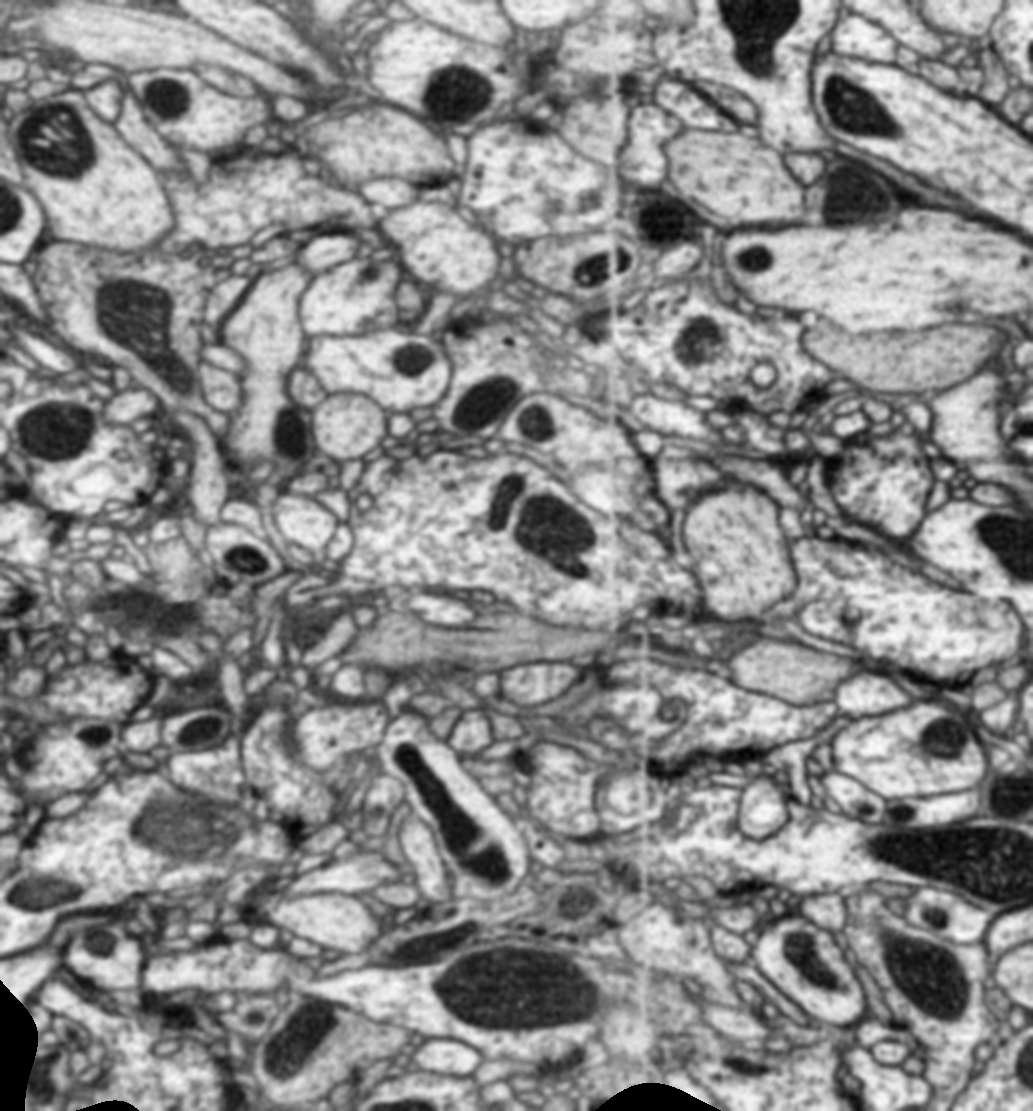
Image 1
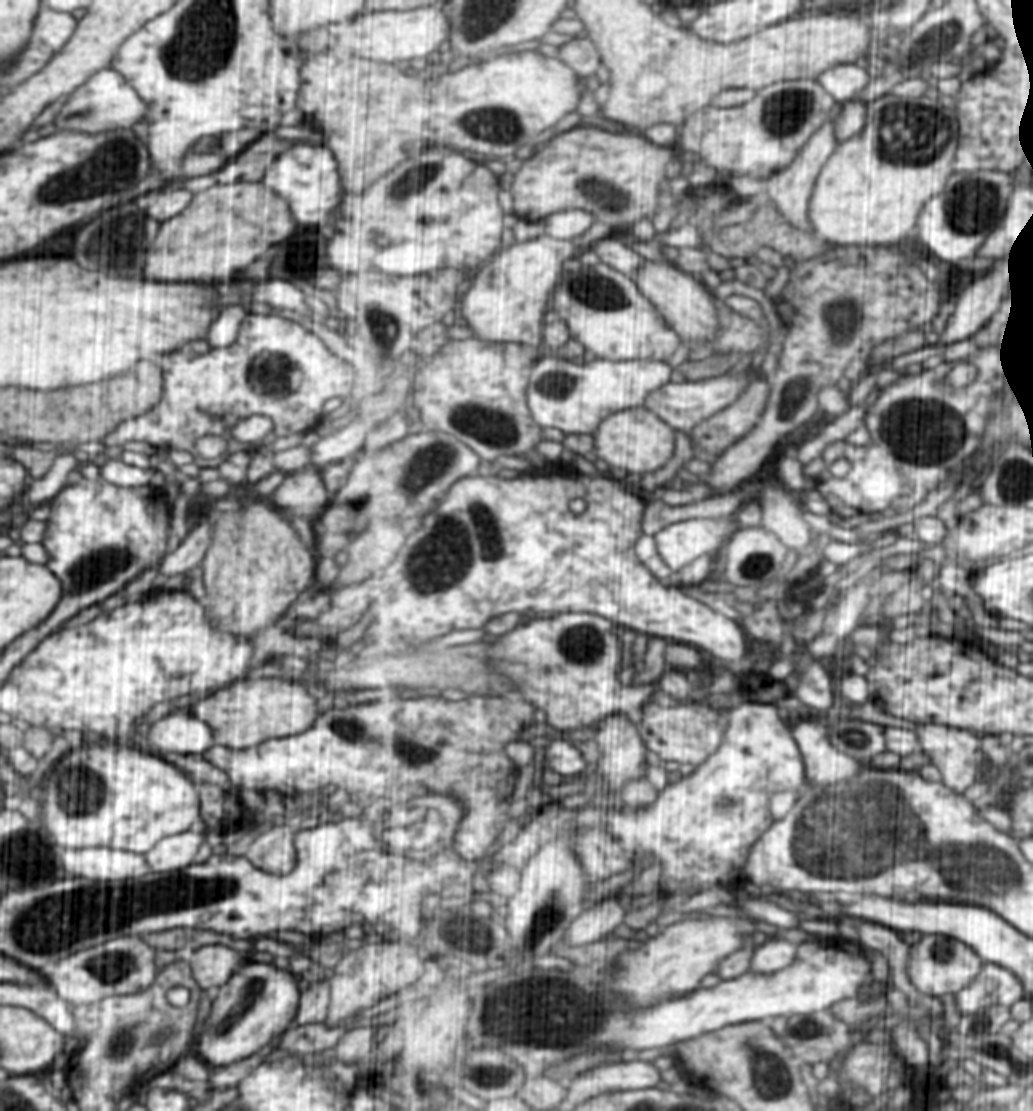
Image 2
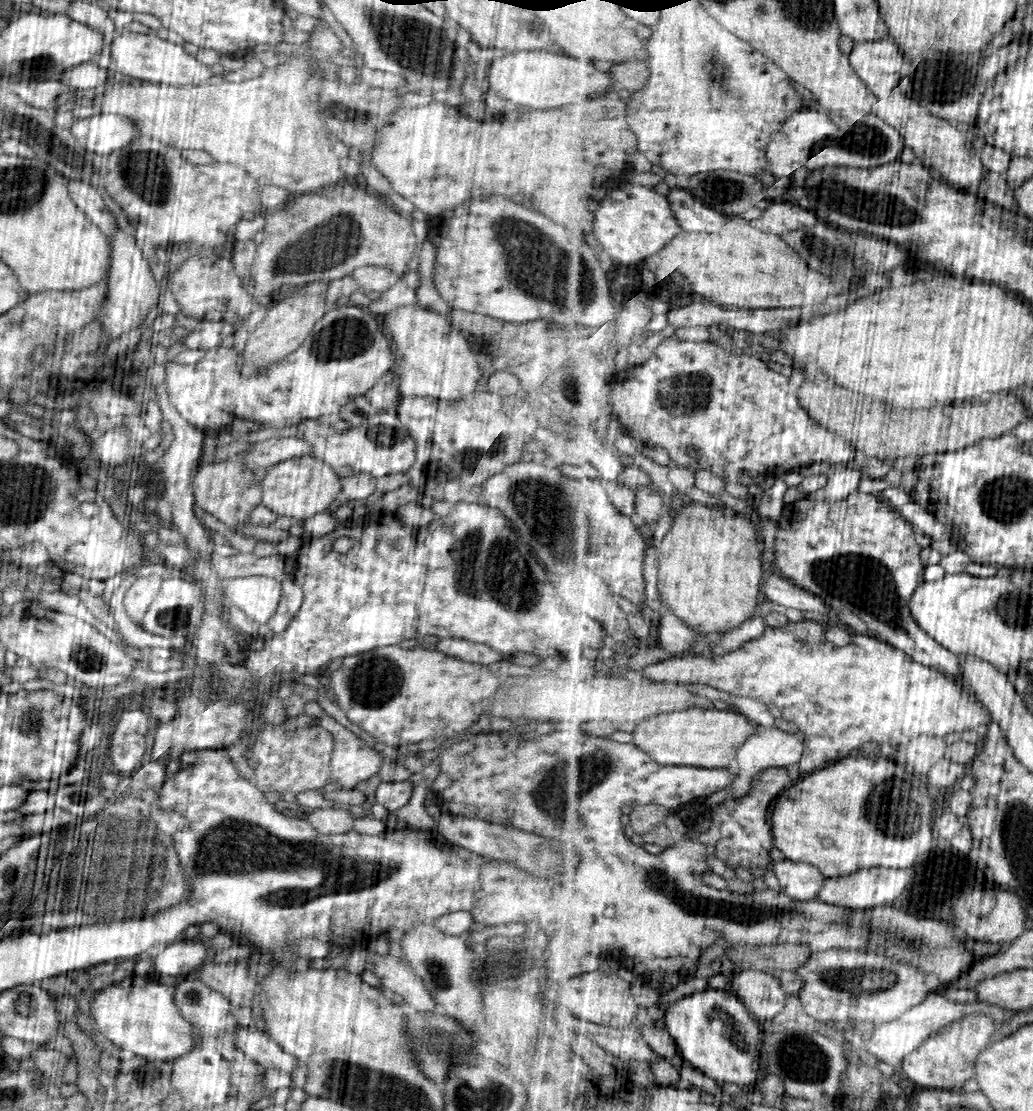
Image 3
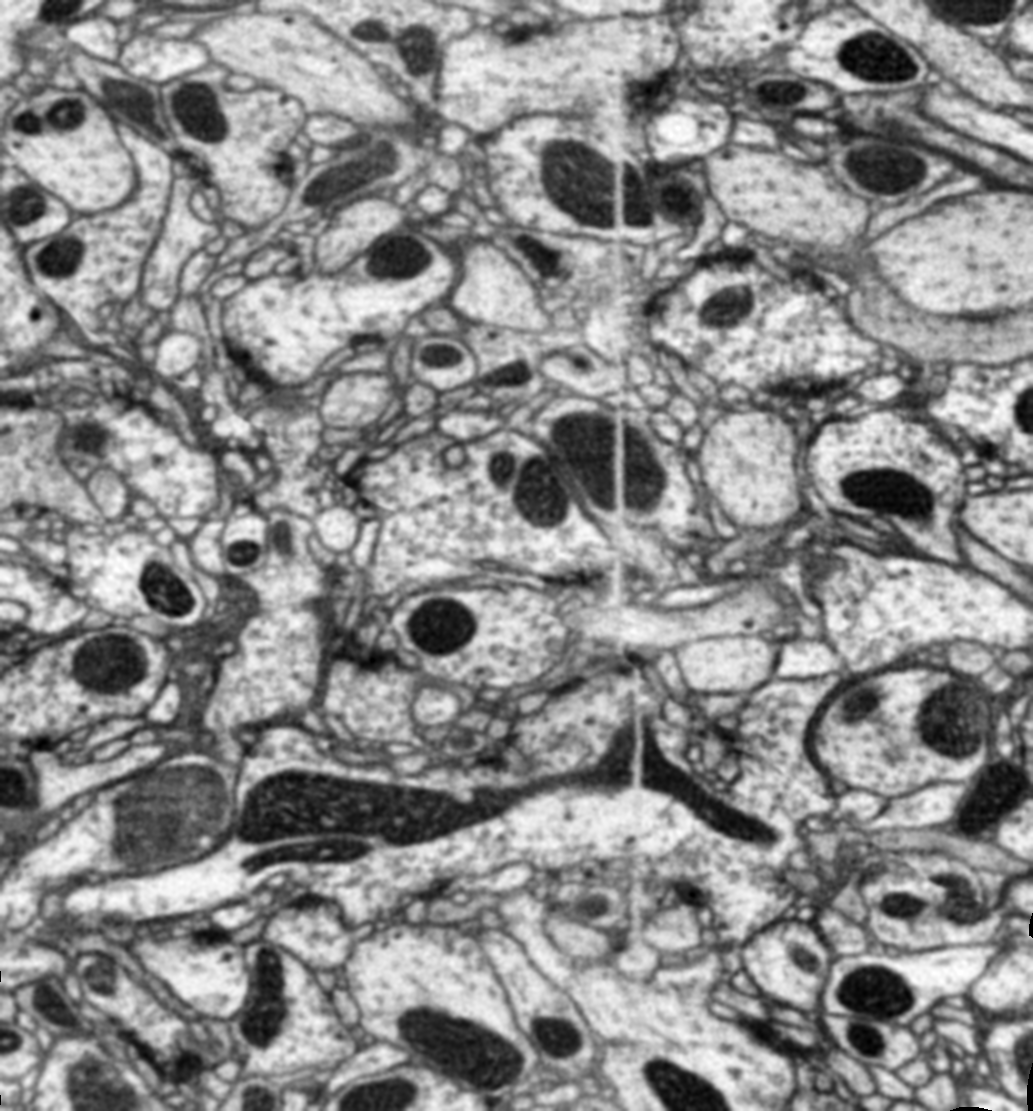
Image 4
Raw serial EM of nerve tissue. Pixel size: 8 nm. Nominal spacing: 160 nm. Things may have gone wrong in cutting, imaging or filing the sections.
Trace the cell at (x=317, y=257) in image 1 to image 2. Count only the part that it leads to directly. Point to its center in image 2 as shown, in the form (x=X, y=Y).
(x=613, y=253)

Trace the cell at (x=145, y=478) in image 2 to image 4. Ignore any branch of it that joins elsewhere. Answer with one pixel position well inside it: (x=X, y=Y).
(x=883, y=389)

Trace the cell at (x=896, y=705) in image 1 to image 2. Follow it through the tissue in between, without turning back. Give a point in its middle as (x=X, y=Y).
(x=181, y=734)

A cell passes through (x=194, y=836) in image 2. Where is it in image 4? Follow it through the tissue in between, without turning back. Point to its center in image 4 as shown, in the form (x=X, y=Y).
(x=855, y=806)

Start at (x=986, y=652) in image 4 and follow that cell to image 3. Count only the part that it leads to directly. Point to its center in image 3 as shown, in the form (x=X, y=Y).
(x=922, y=755)

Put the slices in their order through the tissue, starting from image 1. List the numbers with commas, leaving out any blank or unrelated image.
1, 2, 3, 4

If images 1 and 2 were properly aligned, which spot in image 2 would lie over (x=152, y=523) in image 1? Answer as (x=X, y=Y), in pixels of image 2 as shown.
(x=836, y=530)

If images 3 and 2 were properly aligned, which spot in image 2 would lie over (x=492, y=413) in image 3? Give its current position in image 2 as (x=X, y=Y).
(x=441, y=365)

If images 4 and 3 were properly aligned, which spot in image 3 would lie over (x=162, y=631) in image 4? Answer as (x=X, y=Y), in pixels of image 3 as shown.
(x=83, y=690)

